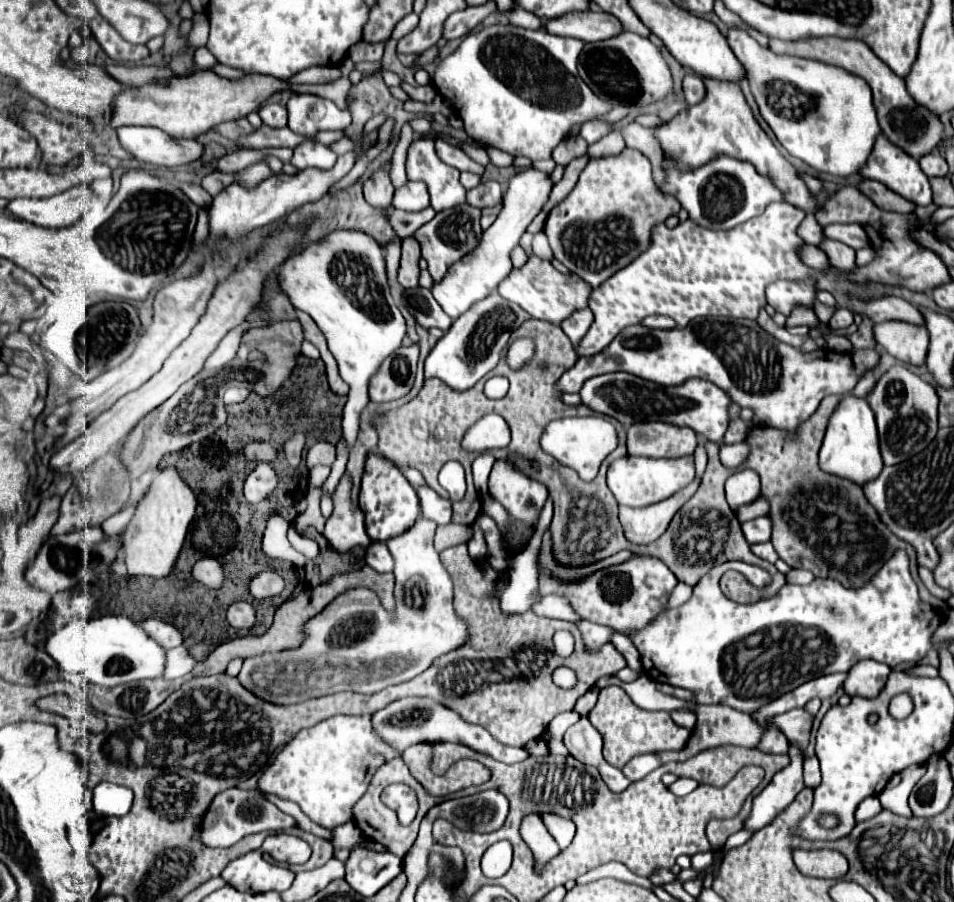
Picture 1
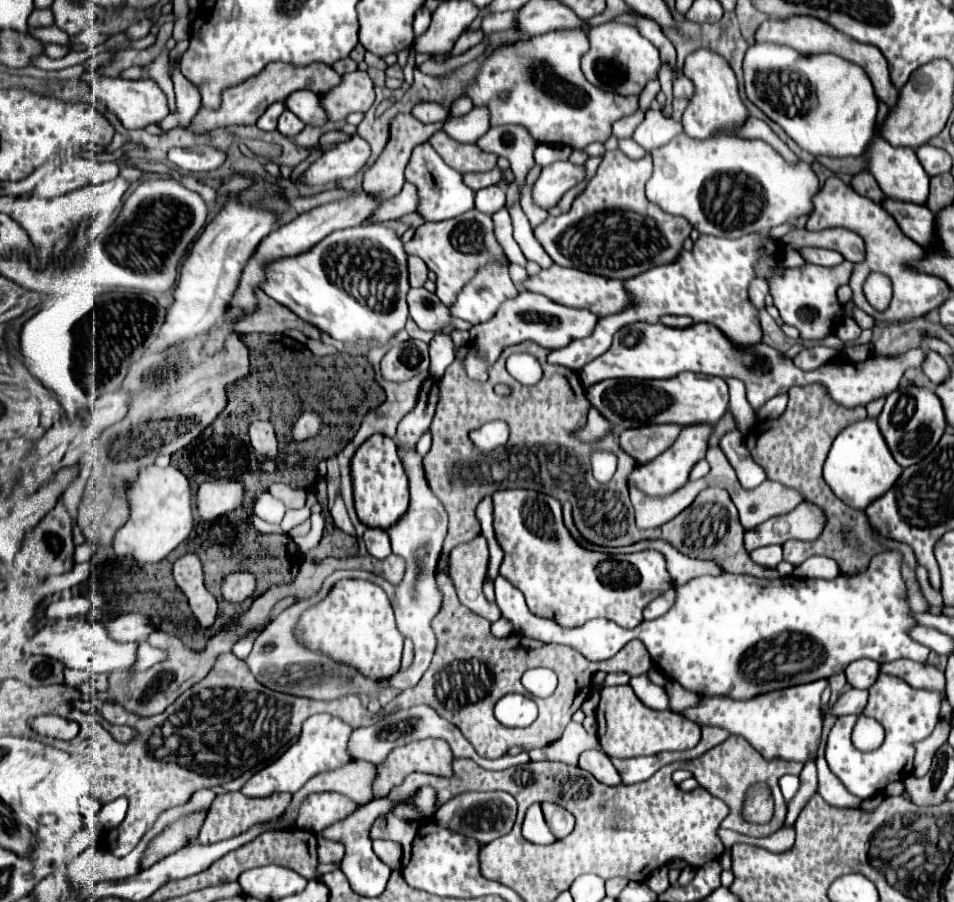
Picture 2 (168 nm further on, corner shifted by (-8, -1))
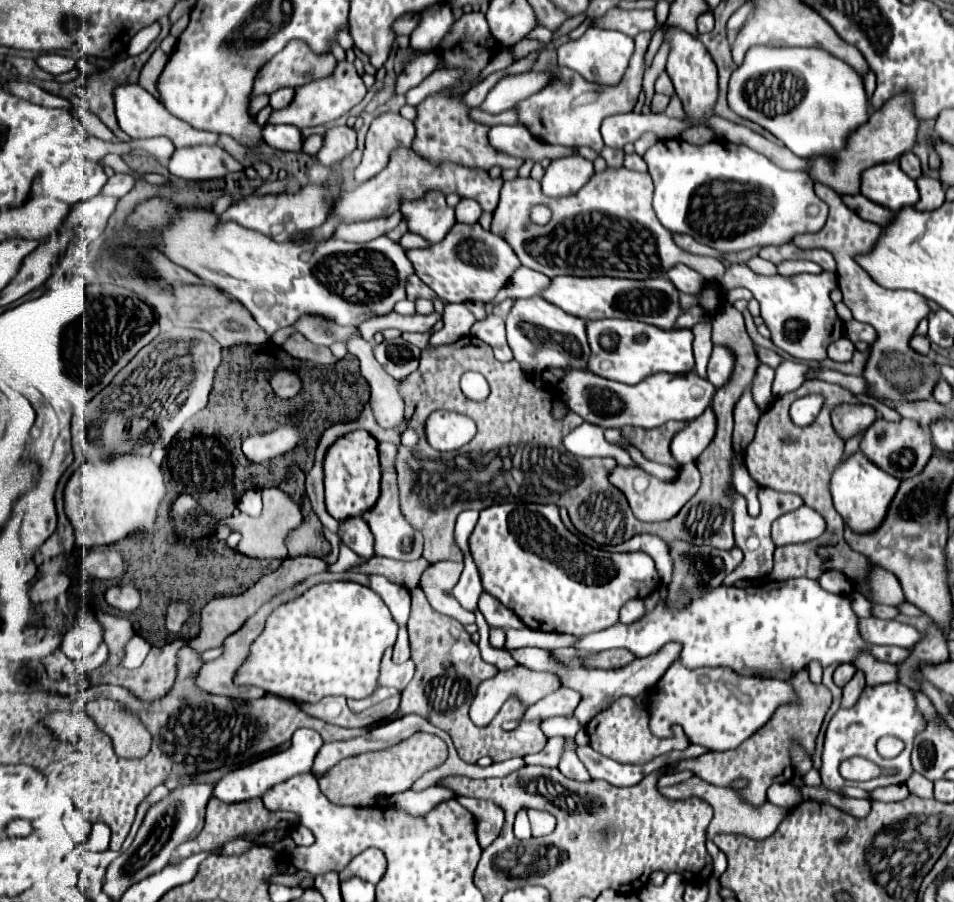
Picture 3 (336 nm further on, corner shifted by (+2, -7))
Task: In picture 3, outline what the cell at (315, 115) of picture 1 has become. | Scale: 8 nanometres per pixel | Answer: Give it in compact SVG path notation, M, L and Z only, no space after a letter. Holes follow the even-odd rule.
M284 88L284 90L276 90L272 92L270 96L270 106L274 110L280 110L284 106L288 106L292 102L292 96L294 96L294 88Z

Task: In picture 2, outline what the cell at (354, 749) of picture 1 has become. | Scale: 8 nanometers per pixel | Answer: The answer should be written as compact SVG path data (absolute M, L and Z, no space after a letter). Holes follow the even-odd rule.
M314 714L310 716L304 726L300 738L270 766L254 774L246 786L242 788L242 794L252 796L252 798L264 798L274 792L290 792L294 794L298 788L302 788L312 776L322 774L322 772L332 772L340 766L346 766L352 758L348 754L348 740L350 732L354 728L346 724L344 720L332 716L332 714Z

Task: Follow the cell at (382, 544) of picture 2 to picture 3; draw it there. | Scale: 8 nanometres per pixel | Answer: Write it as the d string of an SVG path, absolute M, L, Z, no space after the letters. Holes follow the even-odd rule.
M362 516L346 518L346 522L340 522L338 536L358 556L364 556L364 558L374 556L374 536L368 530L368 524L364 522Z

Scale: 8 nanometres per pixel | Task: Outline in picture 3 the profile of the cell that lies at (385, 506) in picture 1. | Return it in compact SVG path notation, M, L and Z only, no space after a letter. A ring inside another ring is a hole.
M354 430L340 436L324 454L324 502L332 518L360 516L372 508L380 494L378 442L366 430Z

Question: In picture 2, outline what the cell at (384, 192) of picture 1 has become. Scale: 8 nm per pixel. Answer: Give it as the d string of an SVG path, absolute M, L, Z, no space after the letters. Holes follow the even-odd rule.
M398 114L392 120L392 124L390 124L390 140L388 140L384 152L378 156L378 160L374 162L374 166L370 170L366 170L366 174L364 174L364 192L370 194L370 196L374 196L380 202L396 196L402 190L404 182L406 182L404 168L406 168L406 164L410 160L412 148L416 144L426 142L434 132L440 130L440 126L442 126L440 122L438 124L422 124L412 114Z

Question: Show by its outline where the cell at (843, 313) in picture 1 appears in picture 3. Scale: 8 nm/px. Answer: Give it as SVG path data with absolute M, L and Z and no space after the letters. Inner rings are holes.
M846 336L828 346L828 358L834 362L848 362L852 360L852 354L854 354L854 344Z

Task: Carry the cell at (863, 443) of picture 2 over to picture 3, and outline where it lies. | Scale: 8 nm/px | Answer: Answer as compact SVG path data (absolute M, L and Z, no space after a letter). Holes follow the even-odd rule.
M856 452L848 460L840 462L830 480L834 508L850 530L872 530L880 526L884 510L888 508L888 502L892 502L892 494L896 494L896 486L900 486L900 480L874 466L862 452Z

